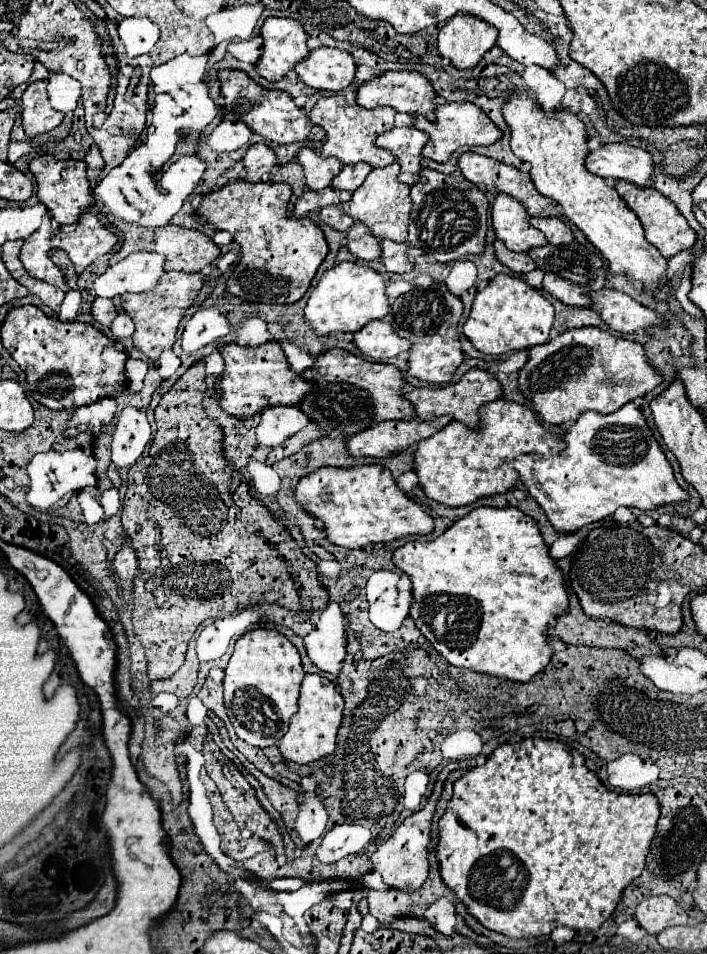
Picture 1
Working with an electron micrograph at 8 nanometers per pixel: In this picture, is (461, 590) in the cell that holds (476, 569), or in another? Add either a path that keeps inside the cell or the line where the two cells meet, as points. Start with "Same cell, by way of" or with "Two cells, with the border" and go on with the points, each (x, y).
Same cell, by way of (468, 579)

